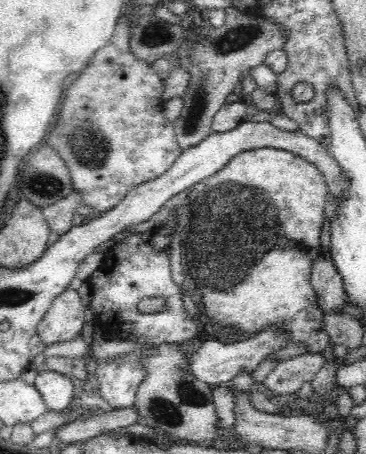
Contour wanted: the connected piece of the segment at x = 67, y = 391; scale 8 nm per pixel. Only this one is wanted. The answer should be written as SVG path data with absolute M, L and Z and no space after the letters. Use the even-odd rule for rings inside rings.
M40 369L35 378L35 388L43 396L49 411L66 411L74 397L74 386L69 375Z

